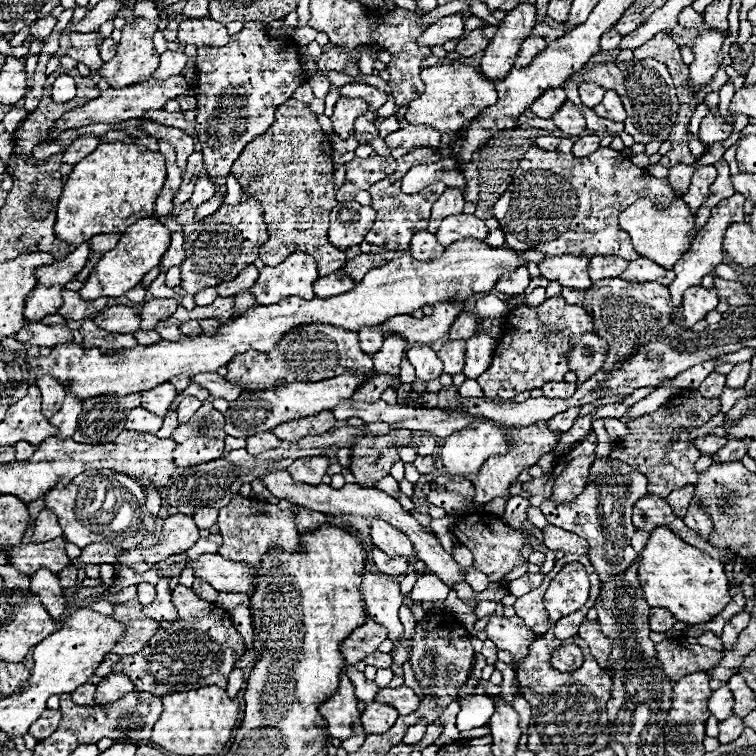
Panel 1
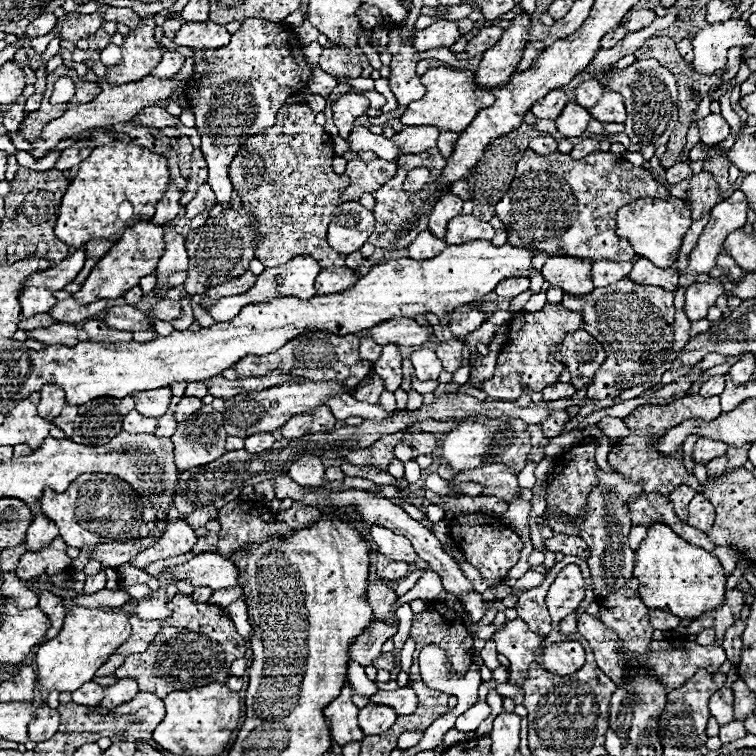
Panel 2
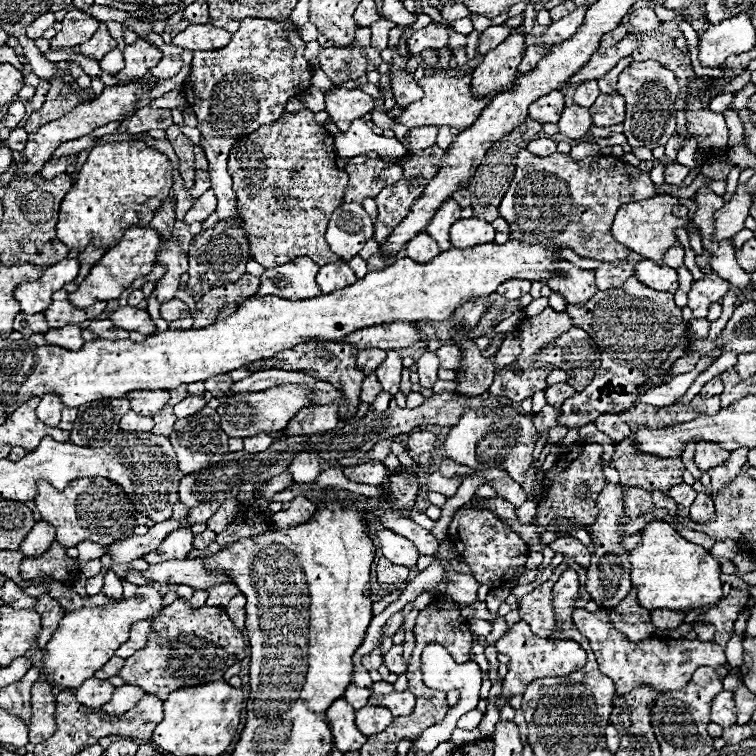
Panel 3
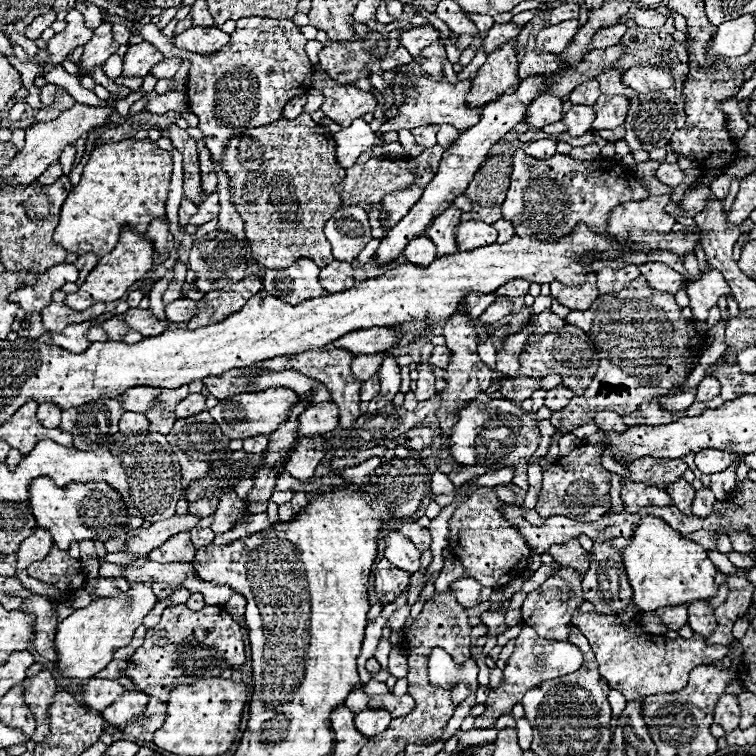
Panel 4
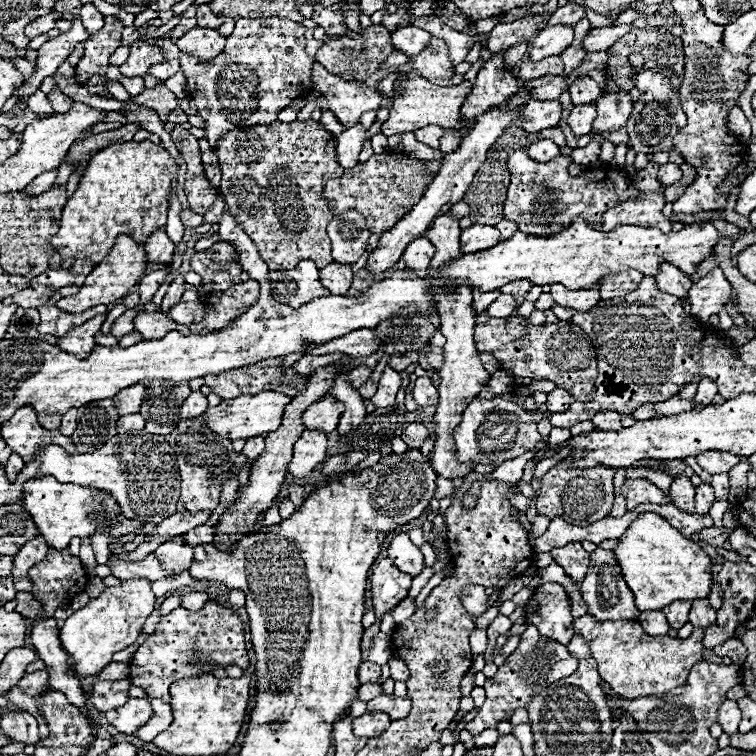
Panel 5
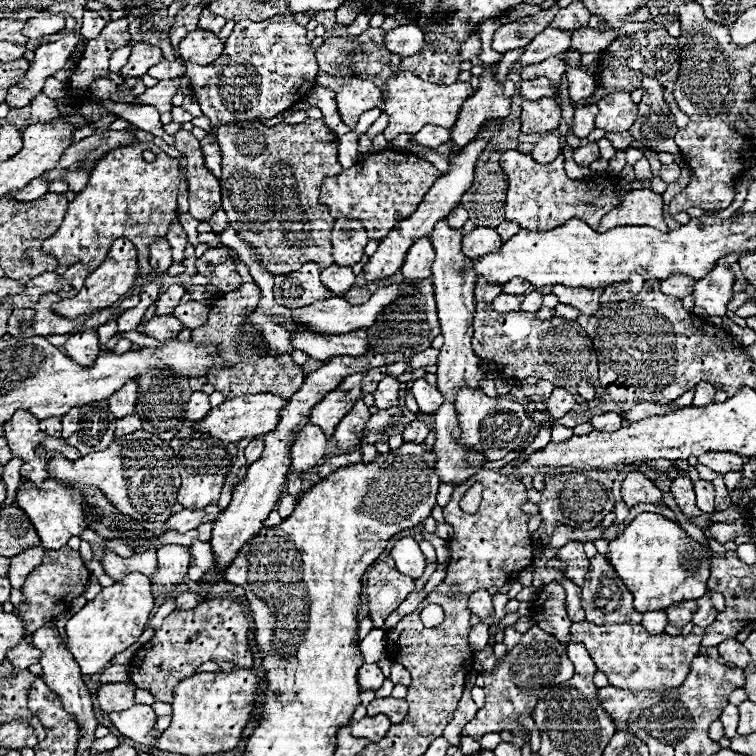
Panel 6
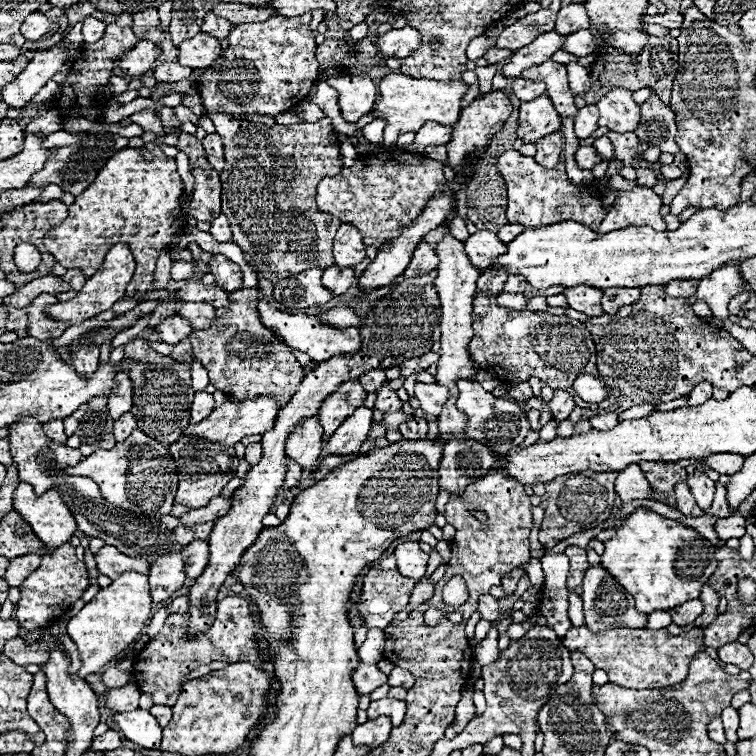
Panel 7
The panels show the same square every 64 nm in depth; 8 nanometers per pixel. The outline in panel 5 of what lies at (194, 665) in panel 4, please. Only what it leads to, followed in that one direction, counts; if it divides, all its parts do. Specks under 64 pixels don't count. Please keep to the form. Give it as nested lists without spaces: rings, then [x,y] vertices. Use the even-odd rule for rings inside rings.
[[[208,600],[200,610],[190,612],[184,608],[172,610],[168,616],[160,618],[154,634],[146,638],[146,642],[136,650],[130,660],[130,682],[134,686],[144,688],[150,698],[160,698],[170,702],[168,688],[172,682],[188,676],[210,674],[208,664],[224,668],[228,664],[236,664],[242,670],[248,668],[250,660],[246,654],[244,640],[244,620],[238,612],[230,608],[226,602]]]

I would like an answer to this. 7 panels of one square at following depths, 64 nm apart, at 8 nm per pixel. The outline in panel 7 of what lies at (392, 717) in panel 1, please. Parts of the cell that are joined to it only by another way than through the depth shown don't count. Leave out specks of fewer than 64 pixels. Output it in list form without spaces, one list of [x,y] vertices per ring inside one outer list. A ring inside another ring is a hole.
[[[380,716],[376,720],[368,720],[360,726],[356,726],[356,730],[352,732],[352,738],[356,742],[356,746],[382,746],[388,740],[388,734],[392,730],[390,718],[388,716]]]

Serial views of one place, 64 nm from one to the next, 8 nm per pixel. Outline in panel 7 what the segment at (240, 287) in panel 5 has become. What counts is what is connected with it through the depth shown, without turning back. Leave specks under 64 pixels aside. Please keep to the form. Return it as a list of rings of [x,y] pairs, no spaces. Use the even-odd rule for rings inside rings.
[[[256,288],[232,292],[230,306],[216,310],[214,326],[208,330],[194,330],[190,334],[190,344],[196,360],[210,372],[210,384],[222,390],[228,398],[258,398],[260,394],[268,394],[284,406],[302,382],[304,368],[292,356],[292,348],[280,342],[258,320],[256,292]]]

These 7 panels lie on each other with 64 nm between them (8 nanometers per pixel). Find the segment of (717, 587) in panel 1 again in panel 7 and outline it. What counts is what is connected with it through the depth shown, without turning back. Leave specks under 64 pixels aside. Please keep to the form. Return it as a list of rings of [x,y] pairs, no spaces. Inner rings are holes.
[[[636,508],[622,520],[614,536],[604,542],[602,564],[608,574],[614,574],[620,586],[634,596],[636,610],[650,614],[696,600],[704,582],[712,576],[712,570],[716,570],[714,550],[710,540],[682,526],[678,520],[664,518],[646,508]]]

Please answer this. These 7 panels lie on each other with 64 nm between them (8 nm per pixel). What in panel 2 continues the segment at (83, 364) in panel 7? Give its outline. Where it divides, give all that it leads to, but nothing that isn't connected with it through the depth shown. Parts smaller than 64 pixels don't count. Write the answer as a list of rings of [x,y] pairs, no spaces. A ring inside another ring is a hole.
[[[52,324],[48,328],[36,328],[32,332],[26,332],[28,336],[36,338],[42,344],[64,344],[64,346],[76,346],[78,344],[78,328],[68,324]]]

